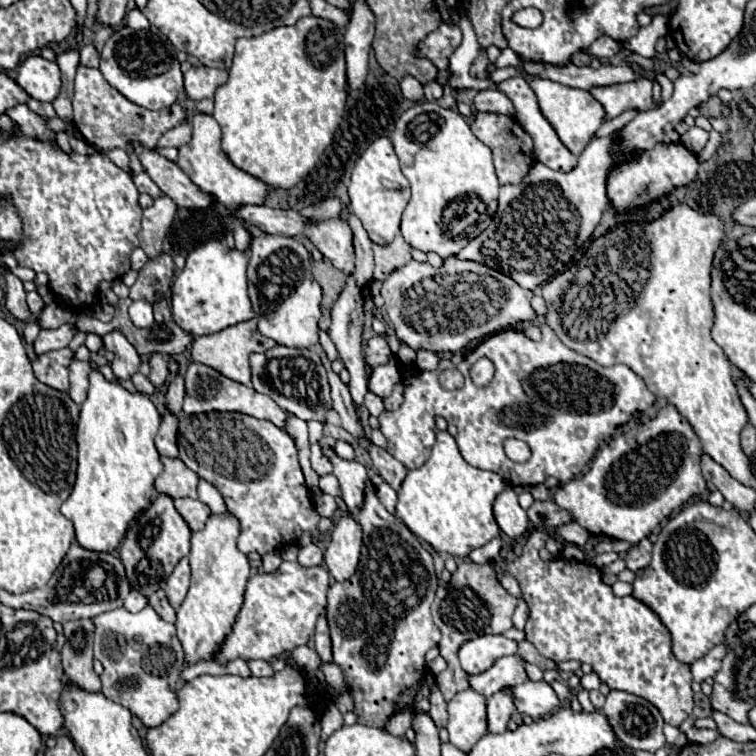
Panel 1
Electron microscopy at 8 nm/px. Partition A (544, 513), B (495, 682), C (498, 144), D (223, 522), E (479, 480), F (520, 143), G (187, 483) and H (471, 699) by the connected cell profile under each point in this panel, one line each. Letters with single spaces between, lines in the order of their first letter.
A
B
C F
D
E
G
H

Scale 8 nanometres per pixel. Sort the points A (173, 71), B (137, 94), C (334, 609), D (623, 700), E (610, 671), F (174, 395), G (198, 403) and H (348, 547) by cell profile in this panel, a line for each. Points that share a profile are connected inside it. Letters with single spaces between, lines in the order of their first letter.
A B
C
D
E
F
G
H

